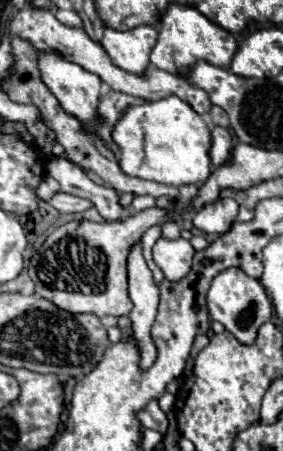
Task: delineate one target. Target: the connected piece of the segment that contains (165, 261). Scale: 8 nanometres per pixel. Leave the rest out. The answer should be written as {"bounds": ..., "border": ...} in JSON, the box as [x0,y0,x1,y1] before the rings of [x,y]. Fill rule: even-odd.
{"bounds":[154,238,194,282],"border":[[[178,238],[178,240],[158,240],[154,244],[154,262],[156,266],[164,272],[164,276],[174,282],[182,280],[186,272],[190,272],[194,248],[190,246],[188,240]]]}

